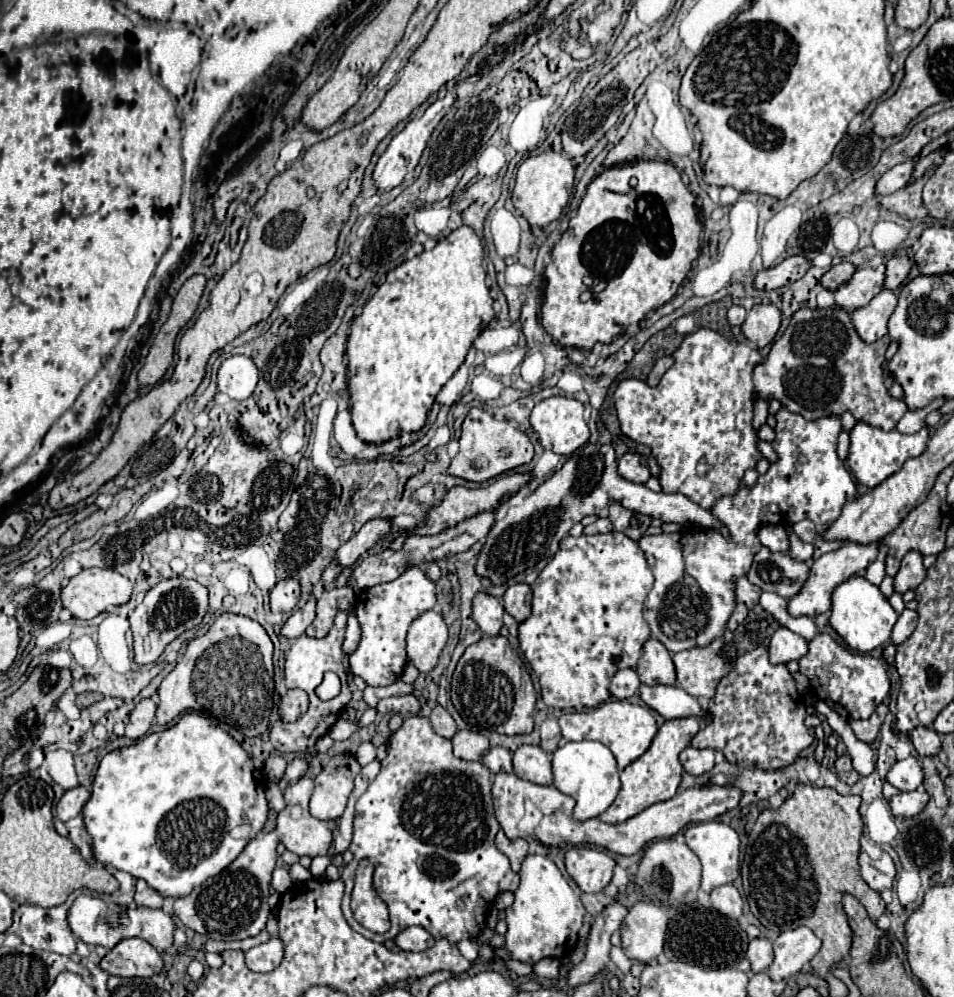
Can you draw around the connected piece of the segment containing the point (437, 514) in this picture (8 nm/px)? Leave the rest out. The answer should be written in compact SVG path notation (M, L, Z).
M514 473L514 475L508 475L508 477L500 477L496 479L494 483L490 483L488 487L478 487L478 489L468 489L468 487L452 487L444 501L440 505L434 505L432 509L428 509L426 513L426 525L416 529L414 533L440 533L448 527L456 527L460 521L464 519L470 519L478 513L484 513L484 511L494 511L502 501L506 501L508 497L512 497L514 493L518 493L518 489L528 483L532 479L532 473Z

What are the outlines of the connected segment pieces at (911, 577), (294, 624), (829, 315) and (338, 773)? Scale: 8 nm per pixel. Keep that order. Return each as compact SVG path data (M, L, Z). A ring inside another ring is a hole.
M908 551L902 559L900 571L894 577L894 589L898 593L906 593L908 589L916 589L926 579L926 567L922 565L922 555L918 551Z
M310 597L308 603L302 609L296 609L292 617L286 621L286 625L282 627L282 635L288 639L300 637L306 631L306 627L314 621L314 615L316 615L316 599Z
M838 305L830 309L798 309L784 335L774 341L768 357L754 367L756 395L762 399L774 397L806 419L850 411L856 421L892 431L908 407L904 401L892 399L884 387L882 363L888 345L888 335L876 343L858 339L850 313Z
M352 753L334 755L314 779L314 793L310 799L312 817L322 821L340 819L360 769L362 767Z

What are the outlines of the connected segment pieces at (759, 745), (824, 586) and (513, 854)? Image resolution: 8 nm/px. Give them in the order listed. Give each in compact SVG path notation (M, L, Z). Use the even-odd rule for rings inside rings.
M758 645L756 649L746 651L736 659L732 671L720 679L716 687L716 695L710 699L708 715L712 719L692 739L692 747L722 751L730 763L748 761L758 769L776 771L794 763L798 753L812 743L812 737L804 725L806 707L796 691L796 681L786 669L786 665L772 665L768 661L768 649L764 645Z
M844 543L840 549L836 551L830 551L826 555L822 555L820 559L814 561L814 565L810 567L810 575L806 579L806 583L802 585L802 591L798 591L798 595L790 597L788 599L788 611L790 615L794 617L802 617L802 615L808 615L808 617L814 617L814 615L820 615L824 611L830 609L830 597L832 597L832 591L846 579L850 579L852 575L858 575L862 571L866 571L866 567L876 559L878 555L877 543L868 545L858 545L858 543Z
M502 831L496 833L496 847L510 859L510 865L514 871L520 871L520 865L524 857L528 855L528 843L526 839L508 839Z

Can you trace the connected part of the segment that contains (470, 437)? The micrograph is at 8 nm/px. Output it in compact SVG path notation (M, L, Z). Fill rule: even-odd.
M480 407L470 409L470 413L466 415L458 443L460 443L460 449L448 467L448 475L474 481L474 483L494 479L510 469L530 463L534 457L534 447L526 437L526 433L522 433L518 427L510 425L508 421L494 419L488 411Z

